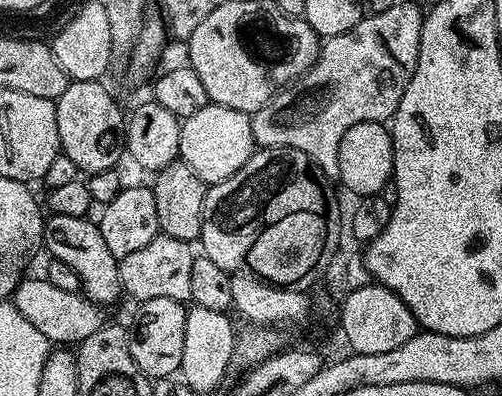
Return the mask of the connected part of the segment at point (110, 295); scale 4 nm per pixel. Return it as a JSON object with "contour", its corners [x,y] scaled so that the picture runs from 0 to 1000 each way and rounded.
{"contour":[[[100,540],[88,561],[88,631],[100,652],[120,654],[151,687],[151,697],[159,697],[161,740],[197,773],[217,775],[217,763],[231,760],[235,742],[245,740],[243,710],[235,702],[237,654],[215,636],[215,616],[207,616],[207,596],[199,596],[193,558],[177,548]]]}

